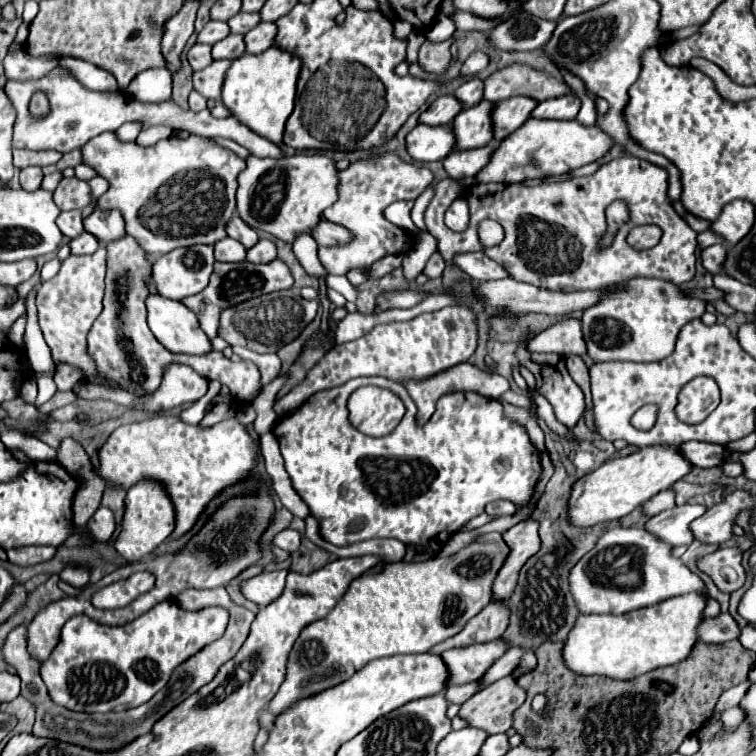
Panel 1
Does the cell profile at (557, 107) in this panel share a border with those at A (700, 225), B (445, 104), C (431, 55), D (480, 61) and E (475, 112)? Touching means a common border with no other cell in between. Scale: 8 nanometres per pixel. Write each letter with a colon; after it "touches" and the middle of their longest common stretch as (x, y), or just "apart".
A: apart
B: apart
C: apart
D: apart
E: apart

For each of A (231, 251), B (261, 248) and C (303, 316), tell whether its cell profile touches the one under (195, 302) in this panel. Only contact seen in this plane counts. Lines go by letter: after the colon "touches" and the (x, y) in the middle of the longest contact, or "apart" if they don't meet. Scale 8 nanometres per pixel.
A: touches (229, 262)
B: touches (260, 263)
C: touches (246, 301)

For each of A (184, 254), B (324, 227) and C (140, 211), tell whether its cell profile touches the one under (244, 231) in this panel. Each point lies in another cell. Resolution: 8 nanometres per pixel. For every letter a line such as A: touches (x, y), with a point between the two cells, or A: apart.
A: apart
B: apart
C: touches (228, 222)

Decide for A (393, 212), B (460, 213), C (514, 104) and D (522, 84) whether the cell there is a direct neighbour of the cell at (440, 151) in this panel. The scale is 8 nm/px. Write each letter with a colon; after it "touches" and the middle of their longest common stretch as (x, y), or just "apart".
A: apart
B: apart
C: apart
D: apart

